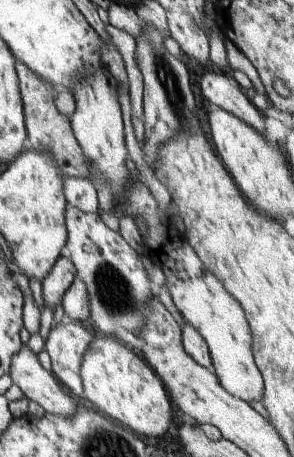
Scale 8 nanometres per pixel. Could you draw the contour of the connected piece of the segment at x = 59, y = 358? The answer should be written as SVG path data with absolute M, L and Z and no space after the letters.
M65 320L52 327L44 346L52 359L52 374L63 388L82 398L80 366L93 338L94 334L90 334L81 322Z

